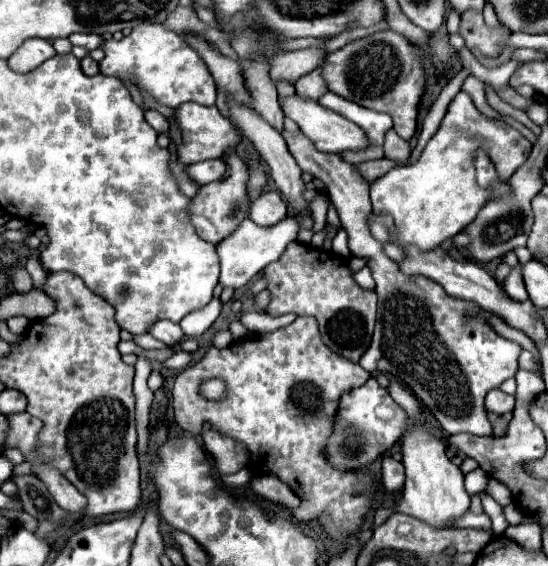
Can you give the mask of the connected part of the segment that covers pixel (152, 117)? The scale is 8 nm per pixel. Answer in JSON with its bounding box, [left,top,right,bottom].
[146,110,168,132]

